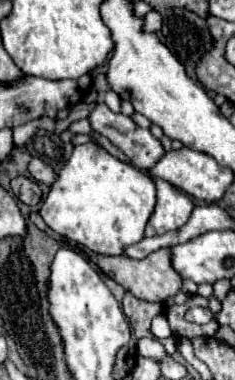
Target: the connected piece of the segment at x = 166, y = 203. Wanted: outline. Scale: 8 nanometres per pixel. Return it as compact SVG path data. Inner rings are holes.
M153 179L157 185L157 205L147 223L145 237L163 235L165 231L175 231L187 223L193 211L193 201L179 189L171 187L163 179Z

